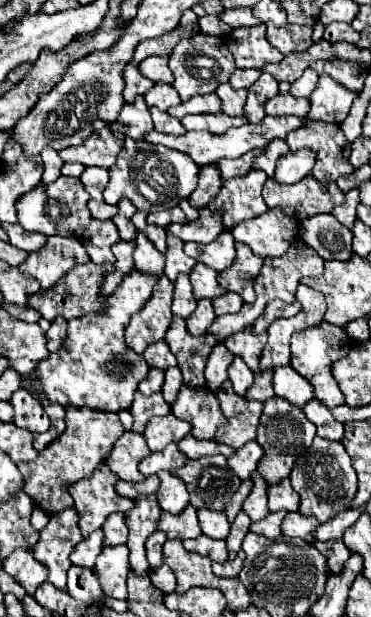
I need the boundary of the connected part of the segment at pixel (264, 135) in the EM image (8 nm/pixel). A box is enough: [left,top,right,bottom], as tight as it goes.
[147,116,307,166]

